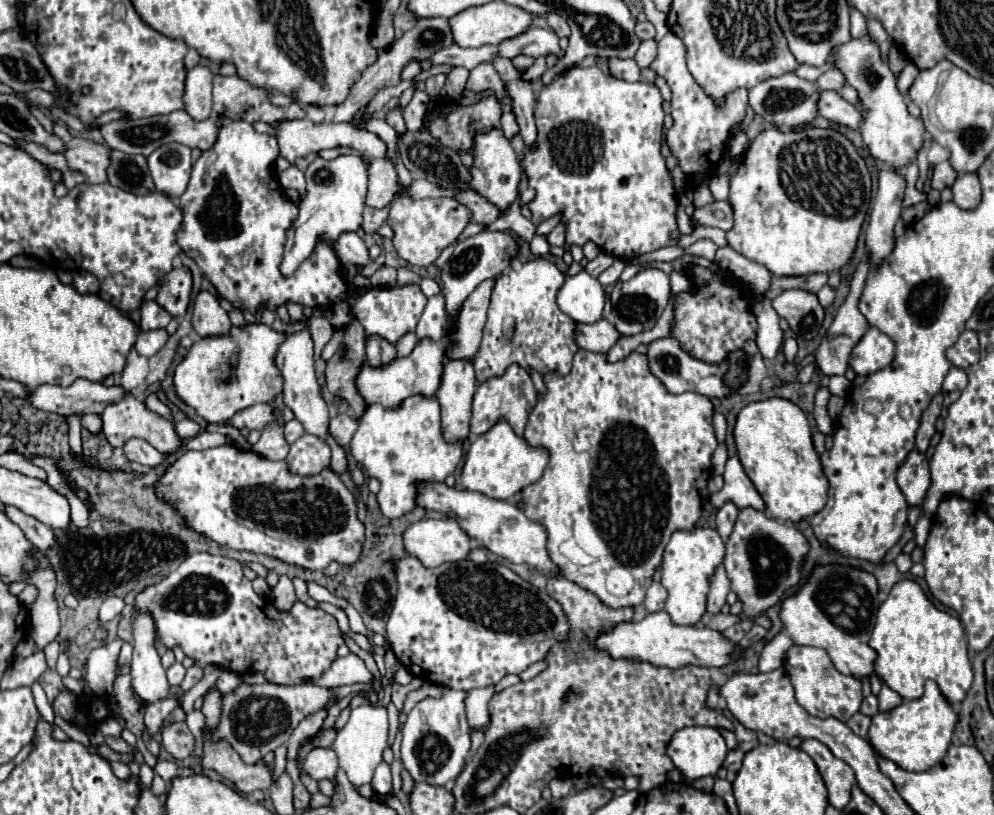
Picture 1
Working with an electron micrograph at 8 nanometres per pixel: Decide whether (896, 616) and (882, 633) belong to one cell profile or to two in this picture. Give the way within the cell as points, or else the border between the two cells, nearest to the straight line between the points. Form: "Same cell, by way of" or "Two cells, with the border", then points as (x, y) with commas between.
Same cell, by way of (881, 617)

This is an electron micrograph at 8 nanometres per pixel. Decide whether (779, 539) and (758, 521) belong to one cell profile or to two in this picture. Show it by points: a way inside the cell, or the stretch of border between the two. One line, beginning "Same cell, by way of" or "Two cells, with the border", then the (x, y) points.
Same cell, by way of (769, 528)

